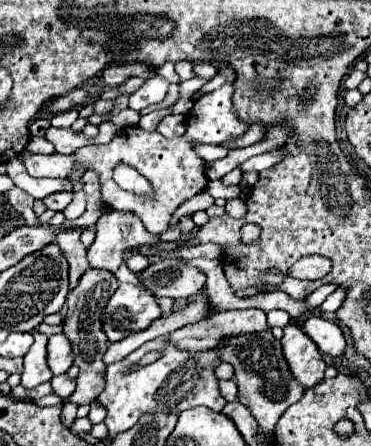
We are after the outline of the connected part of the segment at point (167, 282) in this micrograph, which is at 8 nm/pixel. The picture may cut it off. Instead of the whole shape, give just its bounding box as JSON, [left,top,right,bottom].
[138,259,206,299]

